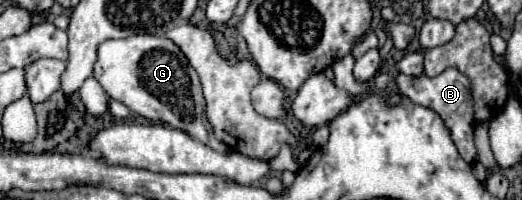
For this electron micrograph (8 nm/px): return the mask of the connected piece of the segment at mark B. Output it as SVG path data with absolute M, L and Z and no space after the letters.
M449 67L443 73L439 73L437 77L411 77L411 75L403 75L397 73L395 77L397 89L401 95L409 97L413 103L423 105L433 109L435 113L441 115L441 119L445 121L445 125L451 129L451 137L459 149L459 155L467 161L467 163L475 163L477 161L477 149L473 143L473 127L475 127L475 117L473 117L473 95L471 95L471 81L467 79L467 75L463 75L459 69Z

